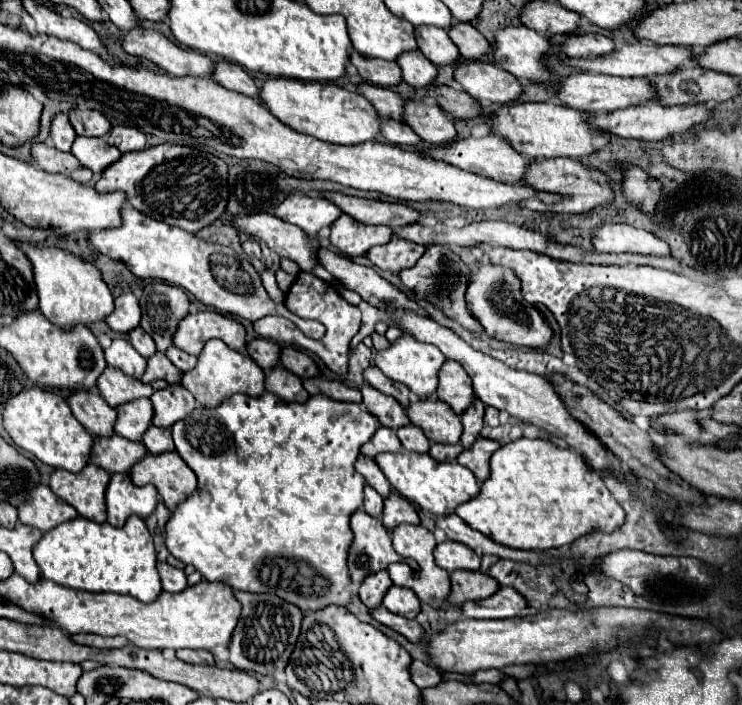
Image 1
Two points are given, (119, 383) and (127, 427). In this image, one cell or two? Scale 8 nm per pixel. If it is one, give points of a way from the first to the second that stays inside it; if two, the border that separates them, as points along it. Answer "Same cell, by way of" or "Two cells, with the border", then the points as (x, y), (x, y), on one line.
Two cells, with the border (116, 408), (117, 406), (119, 406), (119, 404), (129, 403), (131, 402), (131, 400), (136, 400), (137, 398), (150, 397)

